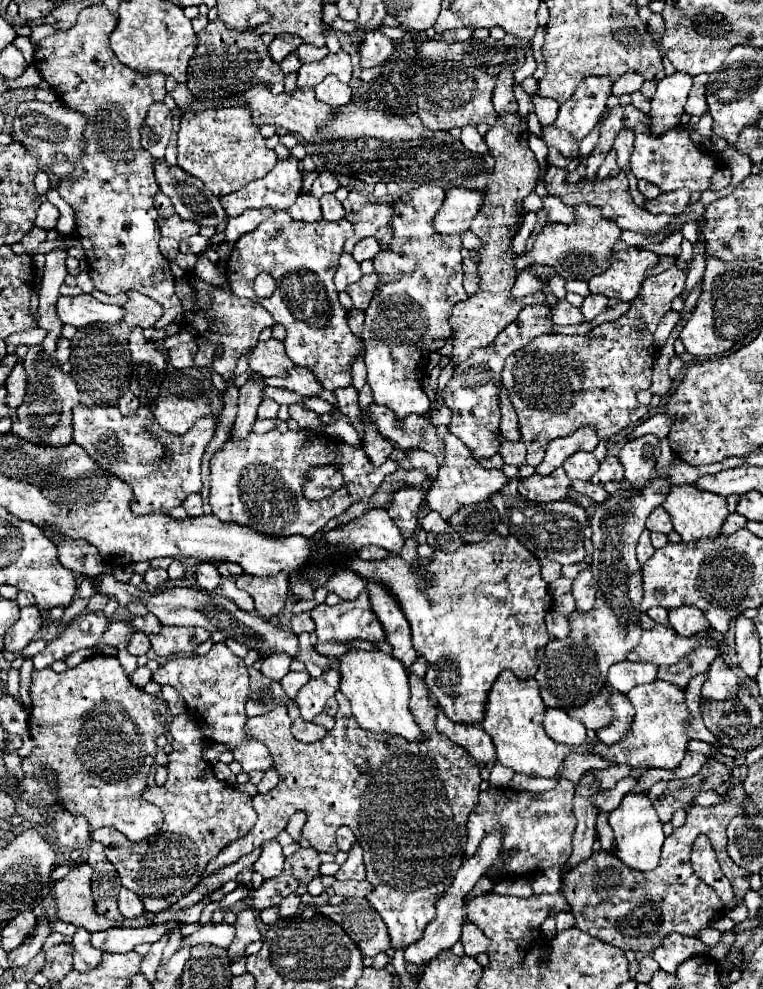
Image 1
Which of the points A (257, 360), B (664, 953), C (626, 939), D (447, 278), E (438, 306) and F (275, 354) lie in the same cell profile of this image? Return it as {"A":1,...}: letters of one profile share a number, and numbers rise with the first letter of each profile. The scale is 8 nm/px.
{"A":1,"B":2,"C":3,"D":4,"E":4,"F":1}

